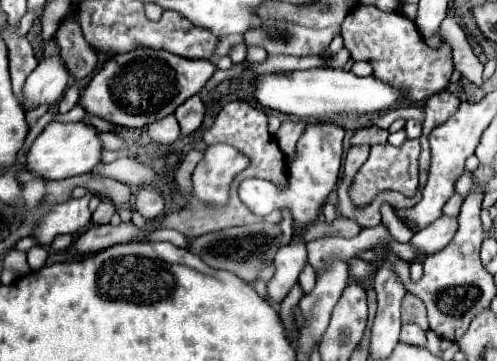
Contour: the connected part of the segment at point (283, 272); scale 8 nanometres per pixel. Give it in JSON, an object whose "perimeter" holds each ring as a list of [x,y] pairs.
{"perimeter":[[[294,239],[290,245],[278,249],[274,265],[276,273],[268,281],[268,297],[280,303],[288,295],[290,287],[298,281],[298,275],[306,265],[306,245],[302,239]]]}

